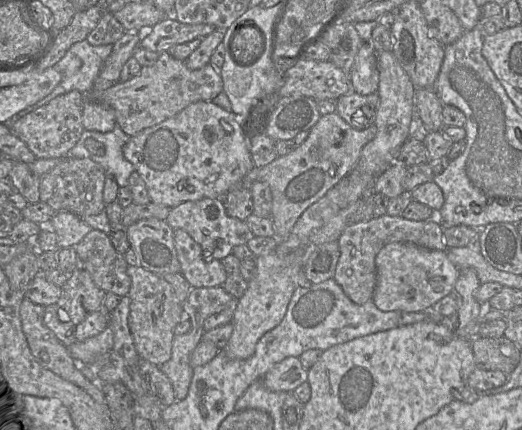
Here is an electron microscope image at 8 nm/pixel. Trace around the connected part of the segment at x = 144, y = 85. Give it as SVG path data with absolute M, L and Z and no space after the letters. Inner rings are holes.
M162 52L153 65L142 66L139 75L126 82L118 81L104 91L90 92L87 97L112 108L118 126L133 137L178 114L192 103L213 102L222 91L224 90L220 70L211 63L198 70L191 70L185 61L175 59L169 52Z

